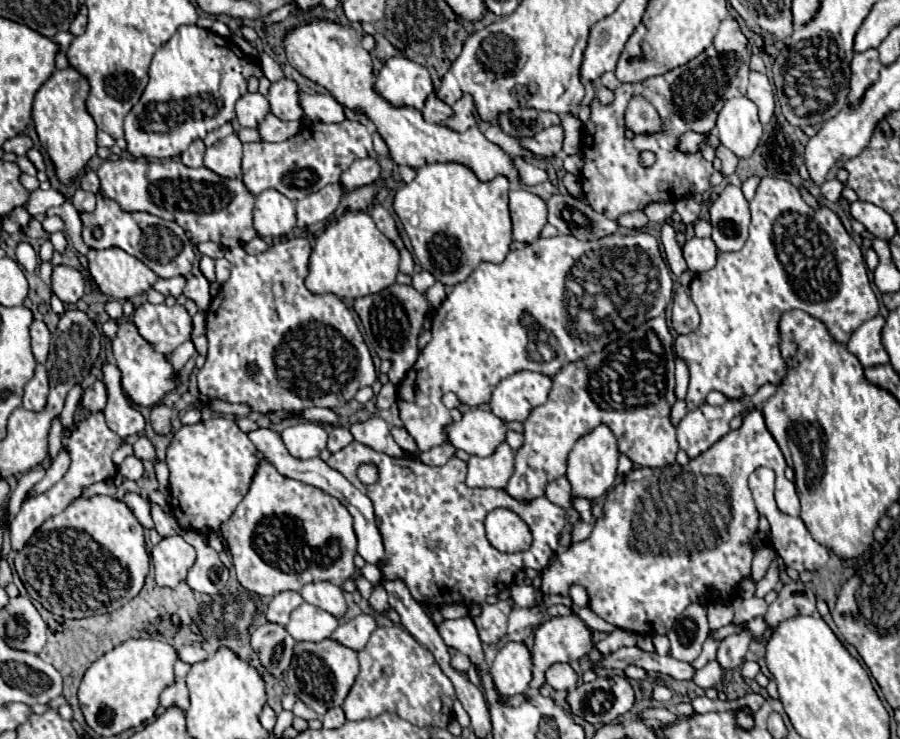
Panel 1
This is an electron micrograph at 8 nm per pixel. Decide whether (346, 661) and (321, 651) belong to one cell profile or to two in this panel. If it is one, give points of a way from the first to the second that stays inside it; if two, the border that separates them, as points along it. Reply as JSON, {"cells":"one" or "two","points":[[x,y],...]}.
{"cells":"one","points":[[336,662]]}

